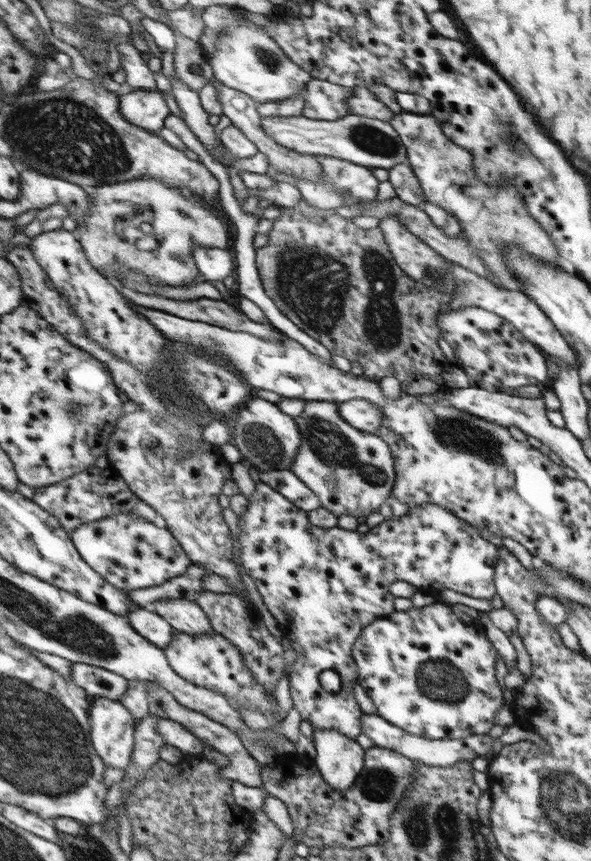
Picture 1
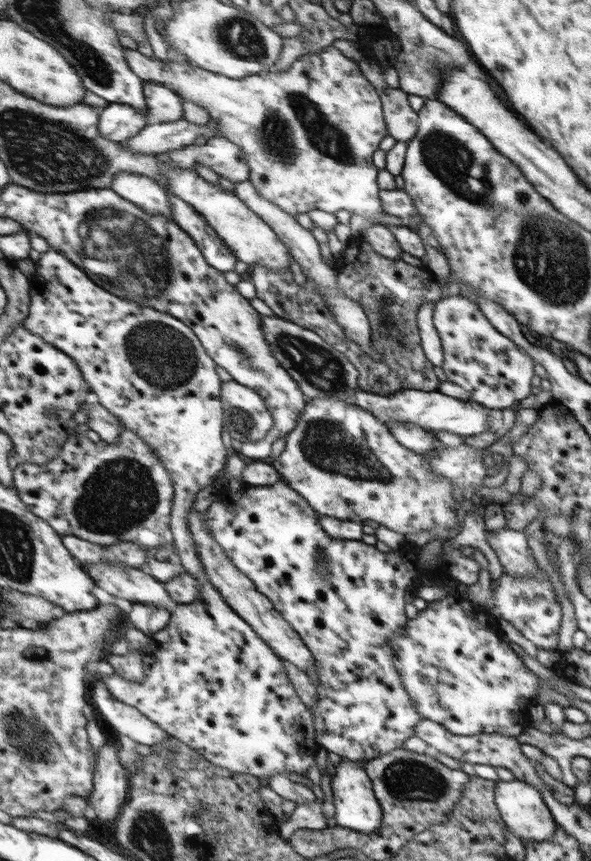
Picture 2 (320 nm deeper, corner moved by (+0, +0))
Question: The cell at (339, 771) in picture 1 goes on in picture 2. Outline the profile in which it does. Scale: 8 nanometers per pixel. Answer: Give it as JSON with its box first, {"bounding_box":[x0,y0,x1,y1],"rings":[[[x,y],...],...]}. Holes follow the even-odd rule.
{"bounding_box":[331,760,384,834],"rings":[[[341,760],[335,767],[335,774],[331,780],[335,806],[333,822],[357,832],[369,834],[380,830],[384,822],[384,810],[380,800],[374,792],[373,782],[365,767],[358,766],[355,761]]]}

